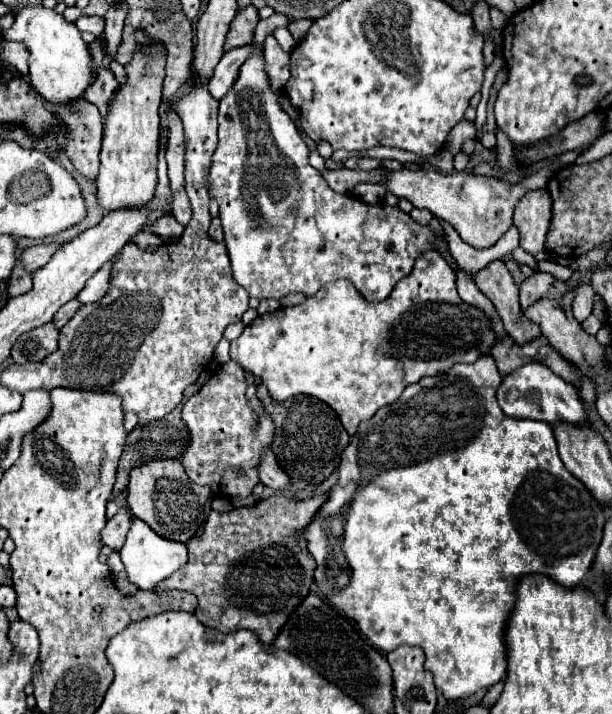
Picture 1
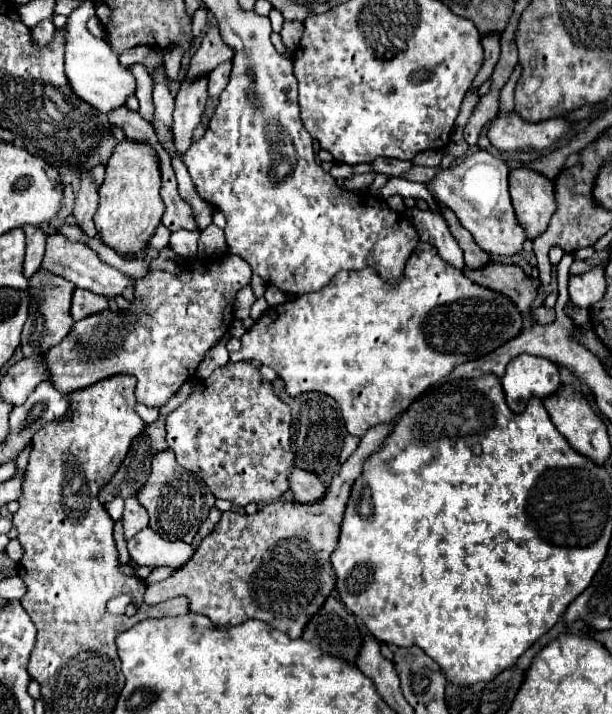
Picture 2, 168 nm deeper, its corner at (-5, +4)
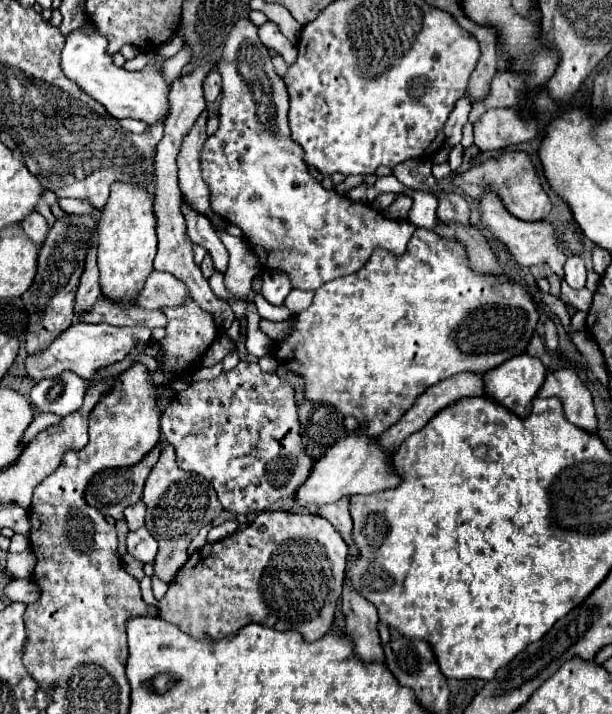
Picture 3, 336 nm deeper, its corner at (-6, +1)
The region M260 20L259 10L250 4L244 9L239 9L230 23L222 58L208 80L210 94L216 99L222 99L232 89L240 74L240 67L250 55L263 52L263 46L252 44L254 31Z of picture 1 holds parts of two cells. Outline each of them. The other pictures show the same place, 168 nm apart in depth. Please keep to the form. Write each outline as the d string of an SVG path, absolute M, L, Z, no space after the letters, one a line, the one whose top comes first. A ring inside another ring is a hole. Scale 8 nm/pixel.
M250 4L244 9L239 9L230 23L224 50L251 44L254 40L255 28L260 20L259 10L254 5Z
M253 44L235 47L235 49L224 50L222 58L216 64L212 77L208 80L210 94L216 99L222 99L238 79L240 67L246 62L250 55L255 52L263 52L263 46L253 46Z

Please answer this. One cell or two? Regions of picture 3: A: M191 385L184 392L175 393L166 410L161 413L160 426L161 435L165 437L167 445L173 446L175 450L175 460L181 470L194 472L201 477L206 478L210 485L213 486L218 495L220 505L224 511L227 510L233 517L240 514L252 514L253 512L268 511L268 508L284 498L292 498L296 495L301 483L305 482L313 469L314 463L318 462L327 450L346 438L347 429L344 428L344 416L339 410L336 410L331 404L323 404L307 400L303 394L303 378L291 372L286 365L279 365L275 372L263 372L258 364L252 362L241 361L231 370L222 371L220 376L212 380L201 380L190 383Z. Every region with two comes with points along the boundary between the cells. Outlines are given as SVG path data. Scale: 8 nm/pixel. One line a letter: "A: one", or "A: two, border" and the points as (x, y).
A: two, border (275, 371), (280, 378), (291, 385), (296, 404), (301, 444), (313, 463)

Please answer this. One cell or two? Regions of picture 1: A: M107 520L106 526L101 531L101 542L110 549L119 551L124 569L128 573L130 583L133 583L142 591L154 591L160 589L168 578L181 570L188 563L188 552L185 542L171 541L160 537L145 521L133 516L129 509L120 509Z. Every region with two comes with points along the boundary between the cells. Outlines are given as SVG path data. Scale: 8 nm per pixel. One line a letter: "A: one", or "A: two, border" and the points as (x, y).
A: two, border (133, 516), (126, 533), (119, 550)

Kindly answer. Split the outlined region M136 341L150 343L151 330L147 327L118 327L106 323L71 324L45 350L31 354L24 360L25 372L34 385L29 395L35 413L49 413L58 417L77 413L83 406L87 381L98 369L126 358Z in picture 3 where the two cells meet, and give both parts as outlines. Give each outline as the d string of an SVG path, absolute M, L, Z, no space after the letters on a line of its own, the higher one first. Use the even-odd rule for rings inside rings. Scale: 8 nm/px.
M82 321L73 323L57 335L48 348L25 358L26 376L35 384L40 380L71 371L83 380L89 381L98 369L124 360L136 341L150 343L151 330L147 327L118 327L106 323L88 324Z
M66 371L59 376L40 380L33 385L29 395L35 413L49 413L58 417L77 413L83 406L87 381L74 372Z

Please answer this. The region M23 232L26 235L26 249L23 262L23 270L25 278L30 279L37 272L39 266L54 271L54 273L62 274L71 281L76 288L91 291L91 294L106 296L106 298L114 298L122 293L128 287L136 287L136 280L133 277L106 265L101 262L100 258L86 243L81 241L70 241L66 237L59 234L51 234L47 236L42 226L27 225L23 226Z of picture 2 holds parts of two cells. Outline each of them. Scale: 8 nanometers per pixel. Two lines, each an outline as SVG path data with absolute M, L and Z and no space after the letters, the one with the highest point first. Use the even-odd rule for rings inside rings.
M23 226L26 235L26 249L23 262L25 278L30 279L37 272L37 268L42 266L42 259L45 253L47 234L42 226Z
M51 234L46 239L42 266L45 269L54 271L54 273L62 274L63 277L66 277L66 279L76 285L76 288L91 291L91 294L106 296L106 298L117 297L122 295L128 287L136 287L135 278L101 262L95 252L84 242L70 241L62 235Z

